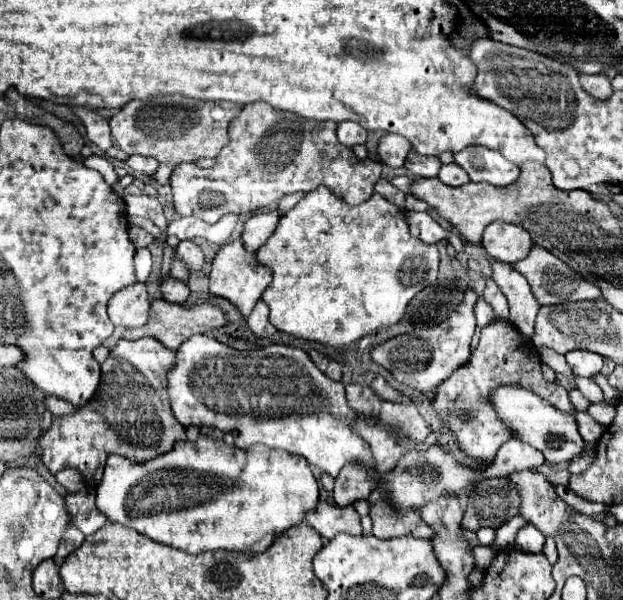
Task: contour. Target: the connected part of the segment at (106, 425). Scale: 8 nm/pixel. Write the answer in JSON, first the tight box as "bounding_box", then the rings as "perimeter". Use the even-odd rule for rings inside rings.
{"bounding_box":[37,337,187,487],"perimeter":[[[153,337],[137,341],[119,339],[103,363],[103,381],[91,403],[79,407],[73,415],[53,417],[51,427],[39,435],[37,443],[43,451],[43,463],[51,473],[73,467],[81,471],[87,485],[95,487],[103,475],[109,453],[145,461],[165,453],[171,443],[187,439],[187,435],[181,433],[181,425],[175,419],[167,397],[167,371],[175,367],[173,361],[175,351],[169,351]],[[125,433],[129,433],[129,437],[125,437]]]}

